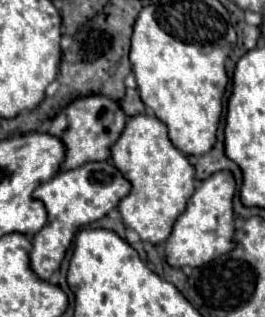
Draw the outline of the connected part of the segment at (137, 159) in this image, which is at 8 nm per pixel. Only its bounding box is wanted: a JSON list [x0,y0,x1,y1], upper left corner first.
[111,115,195,245]

